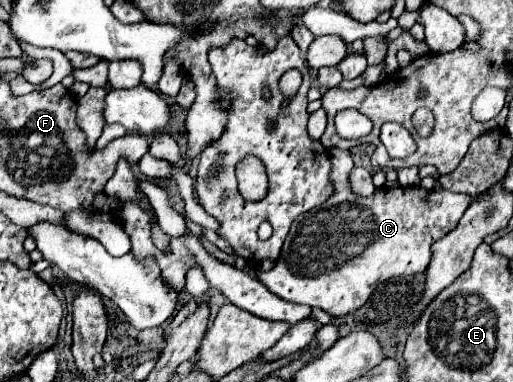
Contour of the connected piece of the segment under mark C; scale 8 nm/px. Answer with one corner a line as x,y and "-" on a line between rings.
331,148
333,156
333,184
337,184
337,192
321,206
297,216
291,224
287,240
283,244
281,256
269,272
259,272
259,280
279,298
293,304
307,304
325,310
331,316
345,316
361,308
371,292
389,278
409,276
417,272
425,272
431,262
431,246
451,232
461,216
465,214
471,196
459,194
451,190
427,190
423,186
399,186
399,188
381,188
373,196
365,198
361,194
353,194
349,184
351,166
349,160
353,156
347,150

